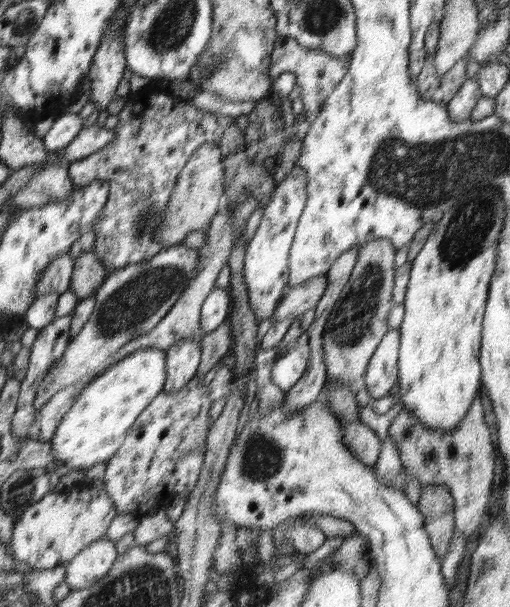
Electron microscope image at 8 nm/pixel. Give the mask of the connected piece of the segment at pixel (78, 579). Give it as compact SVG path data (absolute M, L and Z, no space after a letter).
M106 536L96 540L66 564L65 584L79 590L95 584L111 570L118 556L115 542Z

